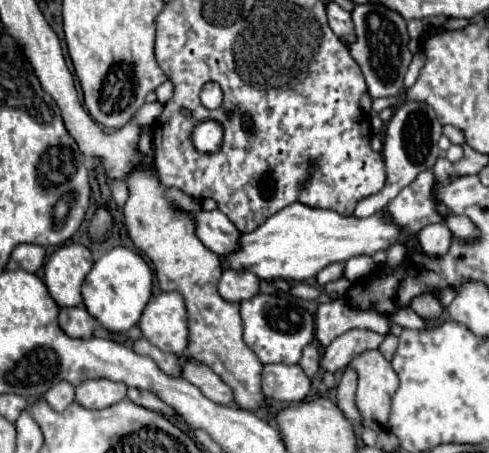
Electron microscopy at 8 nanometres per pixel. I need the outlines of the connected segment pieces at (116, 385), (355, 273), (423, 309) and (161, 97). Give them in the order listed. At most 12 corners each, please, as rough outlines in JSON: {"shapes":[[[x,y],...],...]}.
{"shapes":[[[86,380],[76,388],[84,408],[108,408],[126,398],[126,384]],[[354,256],[344,262],[350,282],[376,270],[372,256]],[[422,294],[410,308],[434,322],[442,316],[444,306],[436,296]],[[170,80],[156,88],[158,102],[166,104],[172,98],[174,86]]]}

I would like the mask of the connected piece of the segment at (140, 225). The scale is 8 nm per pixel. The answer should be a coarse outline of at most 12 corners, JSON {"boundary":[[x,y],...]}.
{"boundary":[[150,168],[128,180],[126,228],[188,310],[188,356],[260,410],[262,364],[220,298],[220,258]]}

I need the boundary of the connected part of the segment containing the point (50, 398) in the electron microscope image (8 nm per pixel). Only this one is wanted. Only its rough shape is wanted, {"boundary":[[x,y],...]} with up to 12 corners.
{"boundary":[[58,382],[44,394],[56,412],[74,402],[74,386]]}

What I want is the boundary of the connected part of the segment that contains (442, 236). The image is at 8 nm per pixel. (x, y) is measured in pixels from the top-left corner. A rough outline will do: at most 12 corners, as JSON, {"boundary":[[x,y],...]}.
{"boundary":[[444,222],[420,230],[424,254],[442,256],[452,234]]}

